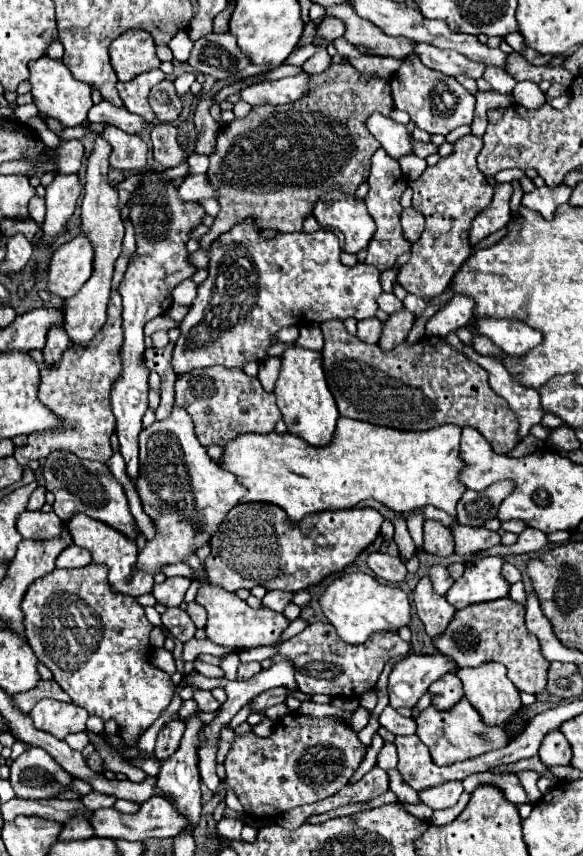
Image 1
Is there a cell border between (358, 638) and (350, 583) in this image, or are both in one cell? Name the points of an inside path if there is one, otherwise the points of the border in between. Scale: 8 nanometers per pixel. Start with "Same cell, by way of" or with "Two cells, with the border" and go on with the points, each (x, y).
Same cell, by way of (364, 610)

